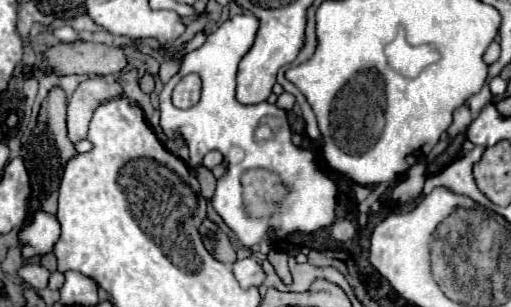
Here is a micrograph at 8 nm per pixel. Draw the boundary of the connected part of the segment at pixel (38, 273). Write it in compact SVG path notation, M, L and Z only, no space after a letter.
M27 263L27 265L23 265L21 269L19 269L19 277L23 279L23 281L27 281L33 289L45 289L47 287L47 281L49 281L49 271L43 267L43 265L39 265L39 263Z

